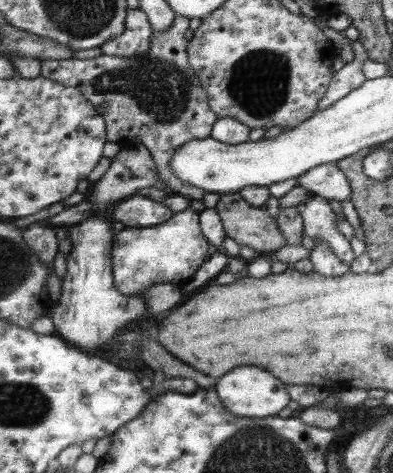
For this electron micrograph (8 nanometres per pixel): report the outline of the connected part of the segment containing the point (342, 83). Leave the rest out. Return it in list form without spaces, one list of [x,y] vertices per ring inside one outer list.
[[[350,41],[350,47],[354,59],[333,75],[325,94],[319,100],[321,111],[366,81],[361,72],[361,63],[366,59],[367,53],[357,41]]]

